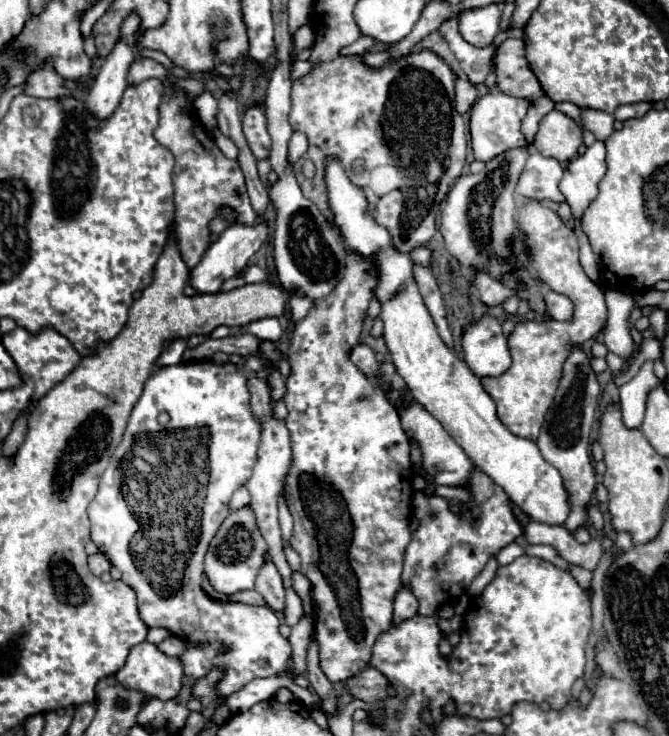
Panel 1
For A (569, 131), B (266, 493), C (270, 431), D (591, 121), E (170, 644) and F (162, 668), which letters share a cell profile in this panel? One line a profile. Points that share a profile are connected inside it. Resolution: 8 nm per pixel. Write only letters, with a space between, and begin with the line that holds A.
A
B C
D
E
F

